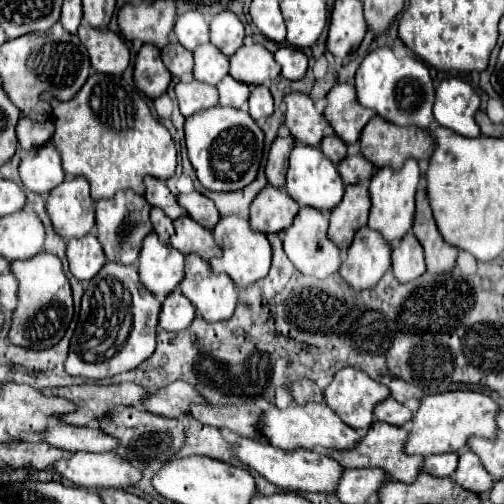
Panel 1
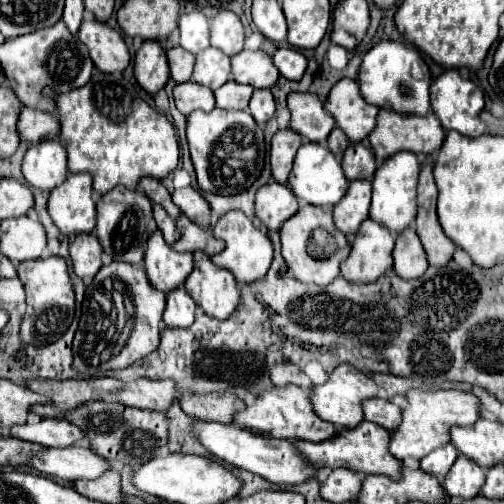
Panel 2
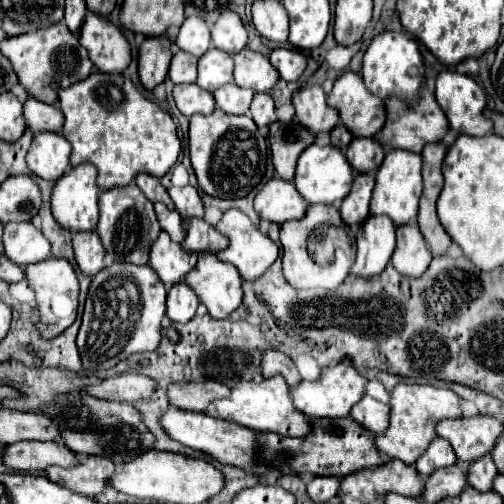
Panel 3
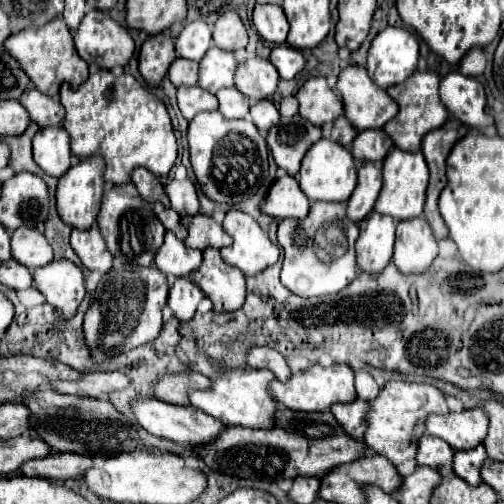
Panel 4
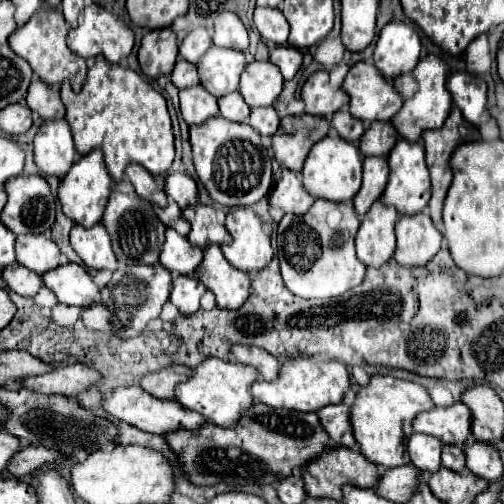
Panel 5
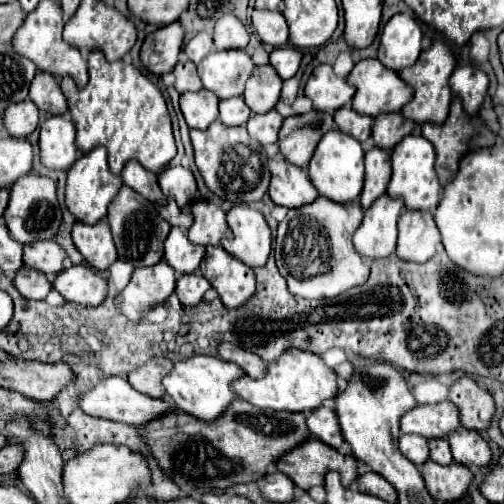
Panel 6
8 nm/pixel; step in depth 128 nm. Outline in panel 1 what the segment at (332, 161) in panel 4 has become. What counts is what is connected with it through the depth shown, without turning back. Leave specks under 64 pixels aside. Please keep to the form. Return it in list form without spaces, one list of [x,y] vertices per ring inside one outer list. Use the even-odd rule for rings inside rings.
[[[296,144],[290,154],[290,168],[286,174],[286,192],[300,206],[332,210],[344,196],[344,182],[340,180],[340,174],[334,168],[334,164],[320,152],[320,148]]]

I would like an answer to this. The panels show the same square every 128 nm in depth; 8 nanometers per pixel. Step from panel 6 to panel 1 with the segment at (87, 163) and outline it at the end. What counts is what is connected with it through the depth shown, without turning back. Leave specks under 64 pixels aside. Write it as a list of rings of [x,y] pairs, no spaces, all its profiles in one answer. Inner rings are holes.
[[[66,178],[56,186],[48,200],[46,210],[52,220],[54,232],[64,238],[80,238],[94,228],[94,202],[90,198],[90,184],[86,178]]]

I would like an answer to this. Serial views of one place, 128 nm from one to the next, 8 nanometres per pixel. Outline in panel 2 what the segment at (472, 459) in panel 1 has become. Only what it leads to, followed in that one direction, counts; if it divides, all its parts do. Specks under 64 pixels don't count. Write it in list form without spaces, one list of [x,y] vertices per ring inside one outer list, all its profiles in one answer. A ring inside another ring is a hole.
[[[458,456],[454,466],[444,478],[444,488],[450,498],[474,498],[480,494],[480,488],[484,486],[486,472],[466,456]]]

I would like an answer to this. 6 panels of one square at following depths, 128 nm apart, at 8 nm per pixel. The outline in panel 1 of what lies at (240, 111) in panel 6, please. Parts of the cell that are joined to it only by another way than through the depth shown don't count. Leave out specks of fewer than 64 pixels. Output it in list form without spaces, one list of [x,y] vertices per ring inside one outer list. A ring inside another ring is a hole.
[[[224,76],[224,80],[220,80],[220,84],[216,84],[218,92],[220,92],[220,106],[232,106],[238,110],[246,110],[248,106],[248,84],[234,80],[232,76]]]

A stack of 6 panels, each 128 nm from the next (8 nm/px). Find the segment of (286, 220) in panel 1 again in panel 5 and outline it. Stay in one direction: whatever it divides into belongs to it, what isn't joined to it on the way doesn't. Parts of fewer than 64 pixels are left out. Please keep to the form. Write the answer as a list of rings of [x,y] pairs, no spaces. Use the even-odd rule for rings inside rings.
[[[284,170],[282,178],[274,184],[268,194],[268,204],[272,208],[282,208],[286,214],[304,214],[314,204],[314,198],[304,190],[300,176],[292,170]]]

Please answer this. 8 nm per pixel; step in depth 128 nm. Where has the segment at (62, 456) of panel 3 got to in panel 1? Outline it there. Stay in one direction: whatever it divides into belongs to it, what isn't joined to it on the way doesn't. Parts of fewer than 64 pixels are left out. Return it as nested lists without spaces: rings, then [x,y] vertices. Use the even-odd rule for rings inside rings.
[[[76,452],[68,460],[60,460],[54,468],[60,476],[68,478],[82,488],[130,488],[142,478],[142,470],[114,452],[92,454]]]

